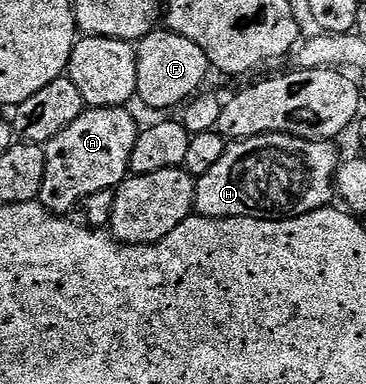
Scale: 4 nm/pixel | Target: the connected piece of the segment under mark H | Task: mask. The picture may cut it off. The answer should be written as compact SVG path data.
M282 133L229 142L226 153L222 153L222 161L218 161L210 173L196 179L195 214L204 215L208 219L296 219L299 215L329 206L336 195L336 173L342 162L336 146L332 141L303 139Z

